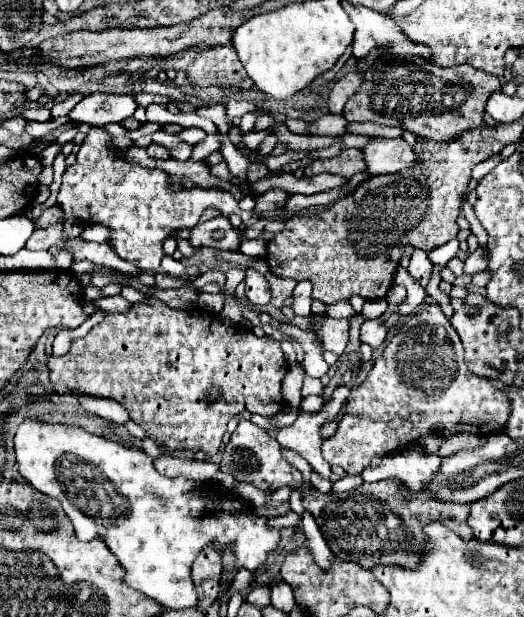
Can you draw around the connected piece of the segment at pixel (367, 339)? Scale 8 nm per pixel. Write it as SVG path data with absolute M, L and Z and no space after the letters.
M379 319L365 321L361 325L361 343L367 343L371 349L379 349L387 339L387 327Z

